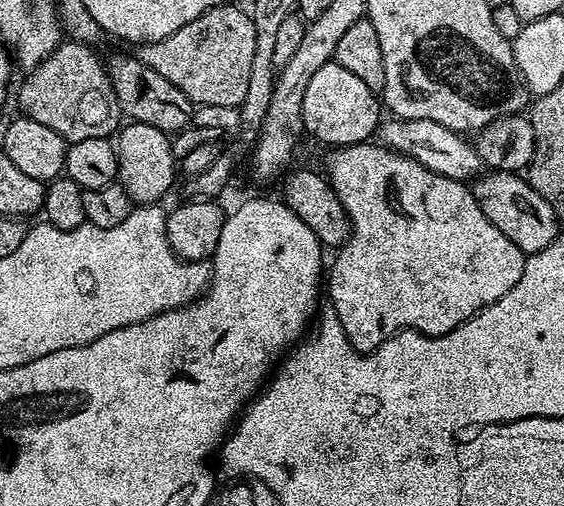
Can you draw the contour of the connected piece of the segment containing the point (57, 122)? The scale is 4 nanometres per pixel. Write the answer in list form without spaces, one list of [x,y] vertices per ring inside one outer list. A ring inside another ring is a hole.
[[[62,41],[34,70],[24,75],[25,80],[17,90],[20,113],[51,128],[51,132],[59,132],[66,143],[116,135],[123,115],[111,88],[106,63],[97,59],[97,53],[94,47],[81,42]]]

